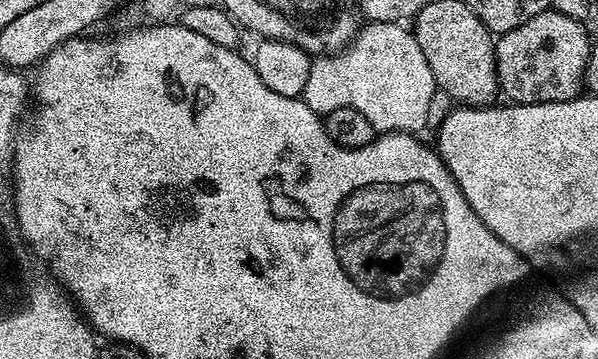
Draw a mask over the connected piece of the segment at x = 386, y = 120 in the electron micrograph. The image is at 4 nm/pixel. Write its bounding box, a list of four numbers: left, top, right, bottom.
[302,21,438,135]

